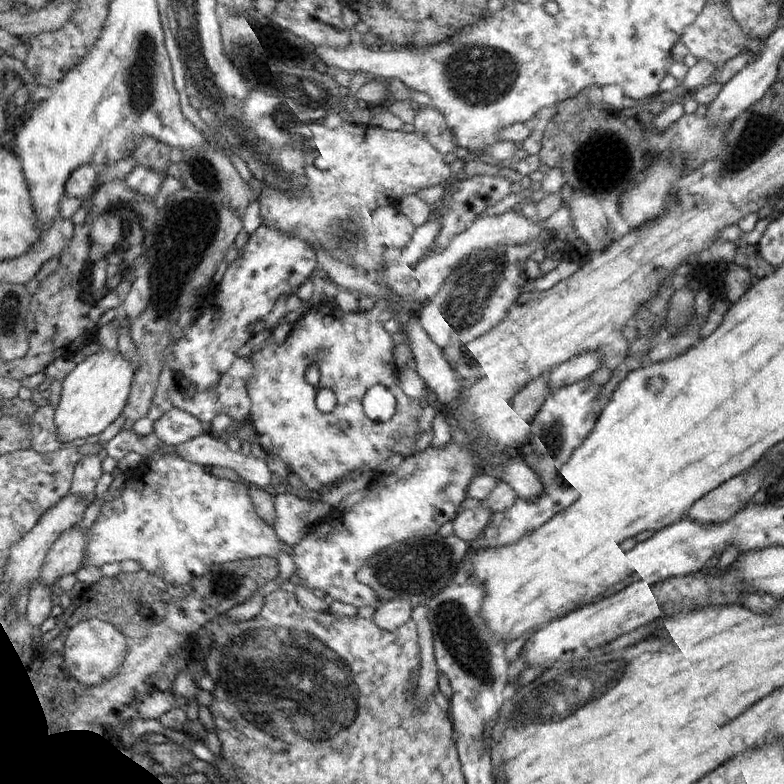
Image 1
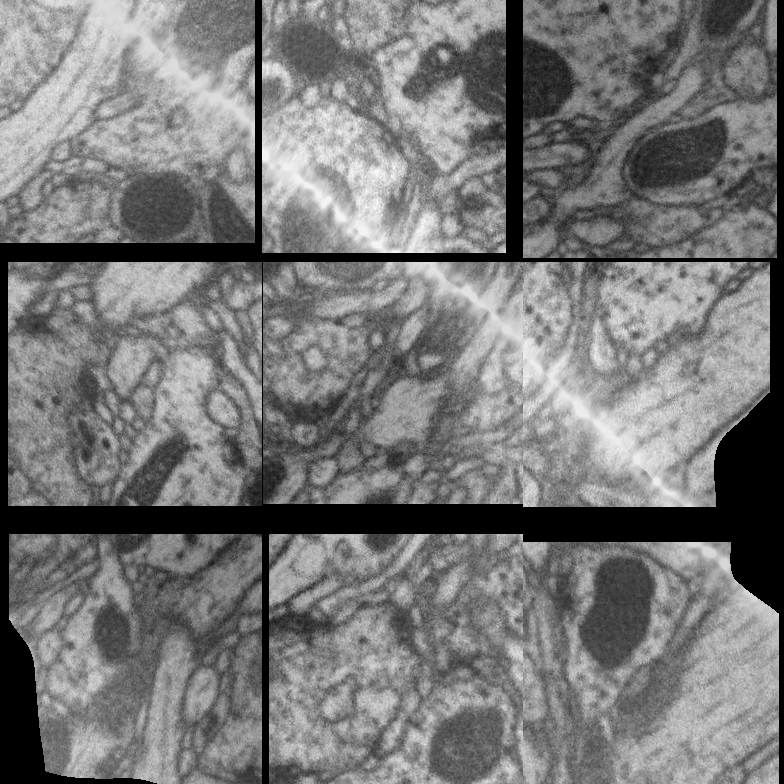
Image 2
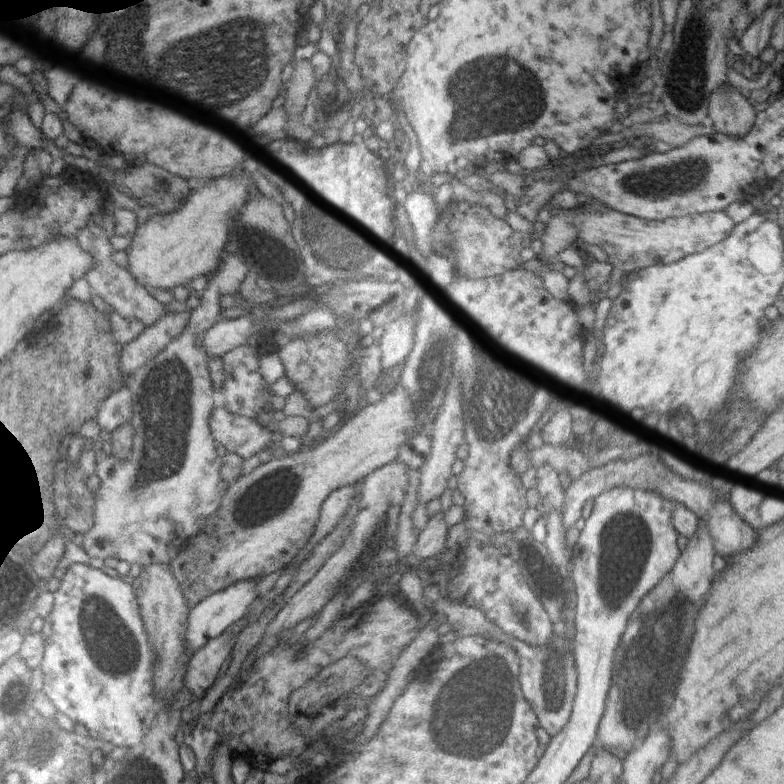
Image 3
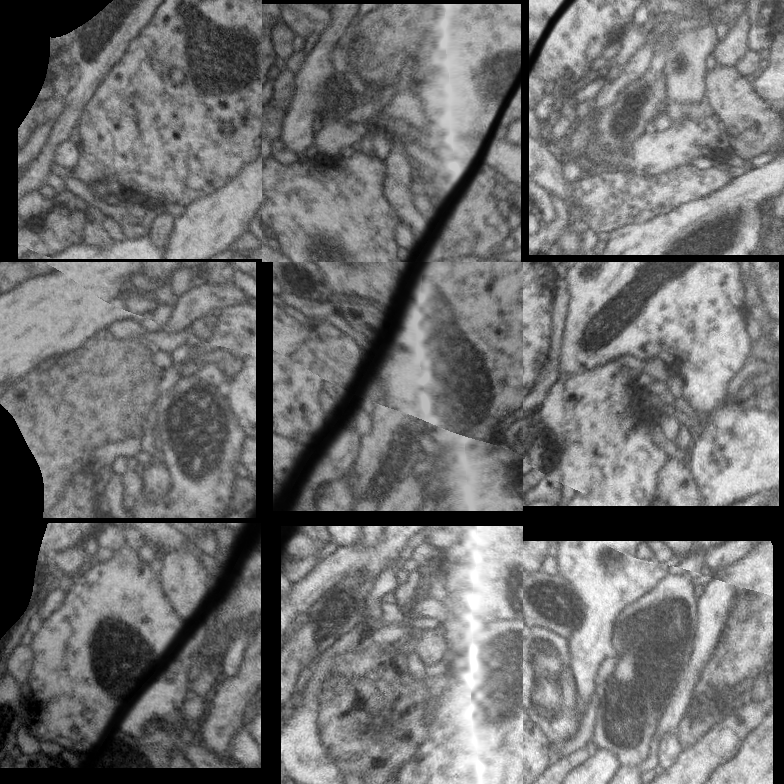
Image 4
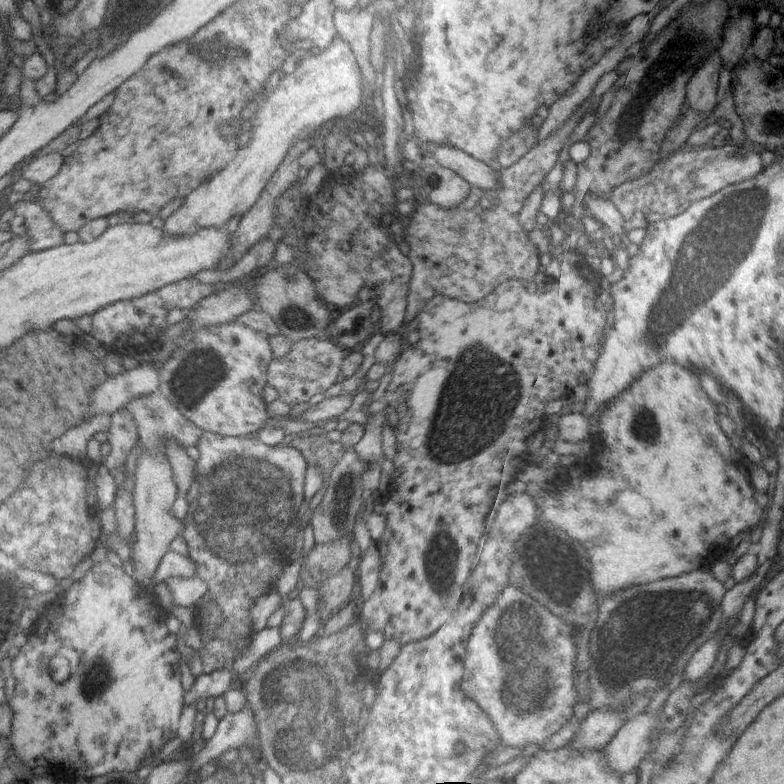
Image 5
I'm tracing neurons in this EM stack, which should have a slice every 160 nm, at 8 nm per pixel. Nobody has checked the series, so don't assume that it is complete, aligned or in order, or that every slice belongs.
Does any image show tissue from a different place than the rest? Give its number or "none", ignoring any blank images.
none

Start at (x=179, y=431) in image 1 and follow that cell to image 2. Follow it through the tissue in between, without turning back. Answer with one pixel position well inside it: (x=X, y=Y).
(x=223, y=410)

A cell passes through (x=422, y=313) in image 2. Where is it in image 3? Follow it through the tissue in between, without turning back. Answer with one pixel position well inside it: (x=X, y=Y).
(x=396, y=342)

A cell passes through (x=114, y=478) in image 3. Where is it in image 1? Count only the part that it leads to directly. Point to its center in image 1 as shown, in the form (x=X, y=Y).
(x=177, y=516)

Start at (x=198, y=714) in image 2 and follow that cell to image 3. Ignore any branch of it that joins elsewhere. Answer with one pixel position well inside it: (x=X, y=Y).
(x=203, y=669)

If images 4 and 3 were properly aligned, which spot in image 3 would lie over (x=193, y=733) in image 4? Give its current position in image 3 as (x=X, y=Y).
(x=198, y=736)

